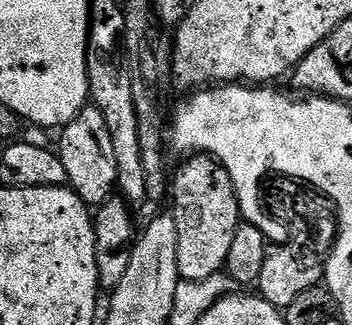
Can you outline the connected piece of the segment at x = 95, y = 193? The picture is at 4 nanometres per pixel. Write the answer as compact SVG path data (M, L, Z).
M88 104L68 125L62 126L59 135L57 152L61 163L65 163L67 185L88 207L98 207L108 201L117 189L118 169L112 136L109 135L102 111L96 105Z

